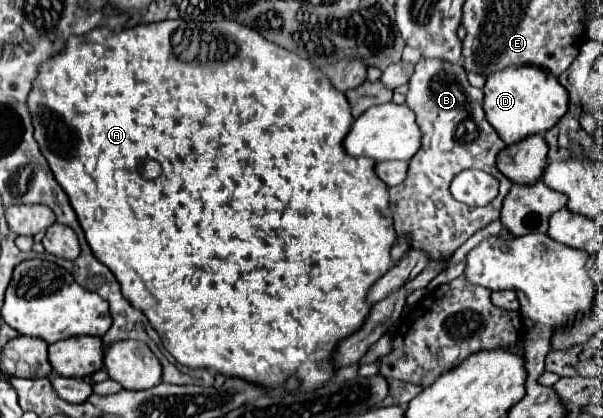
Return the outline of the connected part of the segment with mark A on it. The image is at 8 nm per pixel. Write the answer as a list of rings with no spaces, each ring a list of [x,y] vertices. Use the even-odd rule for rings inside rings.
[[[156,21],[120,33],[110,33],[110,29],[102,27],[86,35],[70,37],[62,53],[56,53],[38,67],[38,77],[34,79],[34,89],[26,105],[34,125],[34,139],[54,179],[68,195],[94,257],[114,273],[122,295],[148,317],[150,325],[162,337],[166,351],[178,363],[214,369],[226,377],[242,377],[266,389],[282,389],[292,375],[302,379],[302,389],[322,387],[332,379],[334,367],[330,365],[330,357],[334,347],[342,337],[362,327],[370,311],[366,293],[370,285],[388,271],[390,249],[396,235],[386,207],[388,187],[374,173],[376,161],[350,157],[342,147],[354,123],[350,105],[344,93],[338,93],[318,67],[234,21]],[[150,159],[158,161],[162,167],[156,179],[142,175],[142,167]]]

